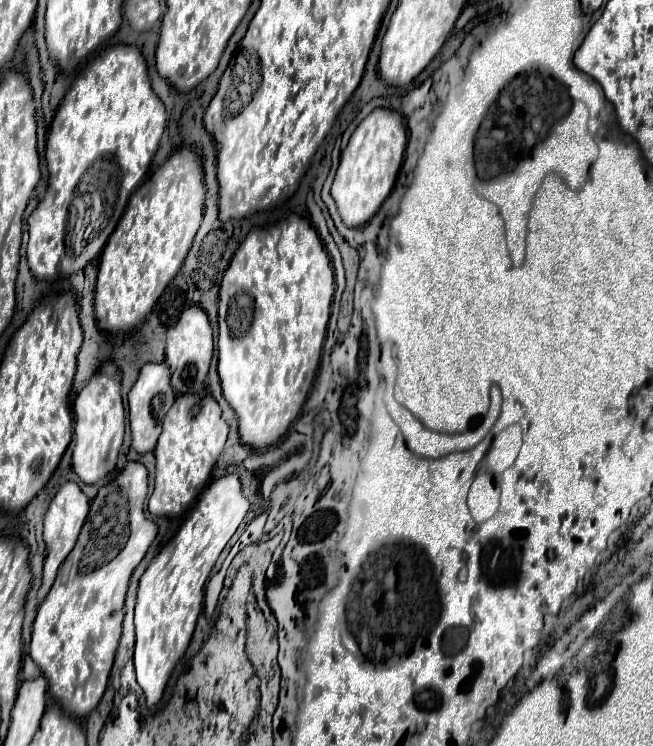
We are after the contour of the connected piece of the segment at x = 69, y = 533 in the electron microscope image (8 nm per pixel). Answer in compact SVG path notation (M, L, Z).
M67 481L65 485L61 485L59 491L55 493L55 497L51 499L49 509L45 513L45 529L43 529L43 539L45 539L45 545L47 545L47 559L45 559L45 567L43 567L43 583L41 583L41 589L39 589L39 601L43 601L45 595L49 593L59 565L65 561L65 557L73 549L87 513L89 513L89 499L79 489L79 485L73 483L73 481Z

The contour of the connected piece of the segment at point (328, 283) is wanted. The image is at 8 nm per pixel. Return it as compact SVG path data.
M299 215L279 221L275 227L251 229L235 251L219 289L219 377L223 397L237 413L245 445L277 443L297 419L319 365L333 291L333 267L325 247L311 223Z

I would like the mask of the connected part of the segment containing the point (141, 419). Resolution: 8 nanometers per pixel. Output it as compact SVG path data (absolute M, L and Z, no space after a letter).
M165 363L143 365L127 399L129 399L129 427L131 427L131 437L133 437L133 449L137 453L149 453L155 449L163 419L175 401L175 393L169 383L169 367Z

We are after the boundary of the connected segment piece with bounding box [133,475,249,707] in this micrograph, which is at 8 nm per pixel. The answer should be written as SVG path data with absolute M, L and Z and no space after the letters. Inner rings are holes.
M225 475L215 479L197 499L191 515L179 529L179 533L161 549L155 561L147 567L139 581L137 607L135 607L135 673L137 683L147 697L147 705L159 703L163 689L175 663L185 653L197 615L203 607L203 587L205 581L227 545L227 541L237 531L239 523L249 511L249 499L243 495L241 481L237 475Z

